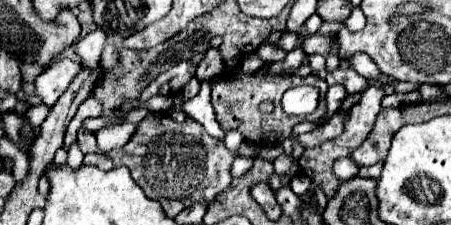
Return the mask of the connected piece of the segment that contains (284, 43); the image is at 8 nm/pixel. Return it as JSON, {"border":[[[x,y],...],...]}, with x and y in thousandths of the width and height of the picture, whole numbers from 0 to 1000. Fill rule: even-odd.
{"border":[[[634,133],[623,173],[612,187],[610,200],[619,213],[625,213],[632,231],[641,231],[654,213],[661,191],[663,178],[659,156]]]}

